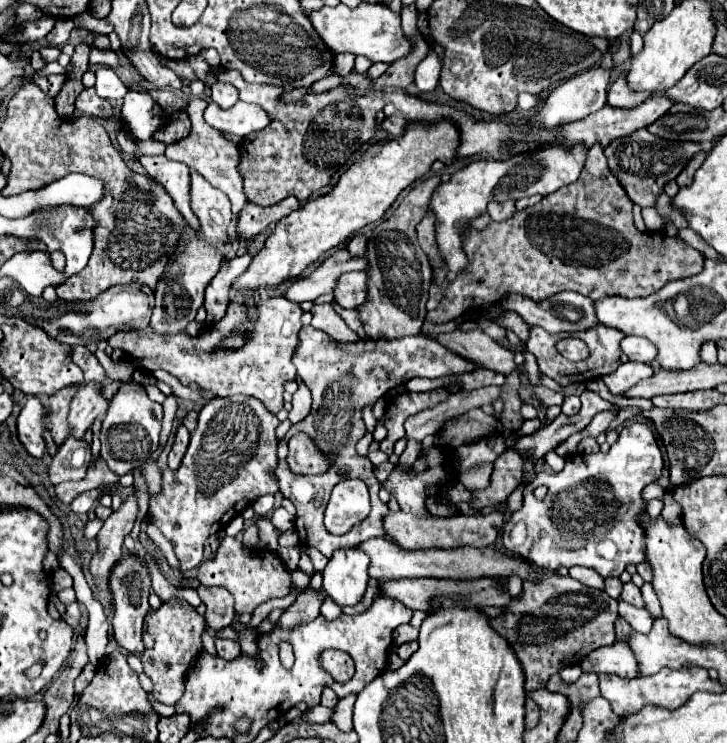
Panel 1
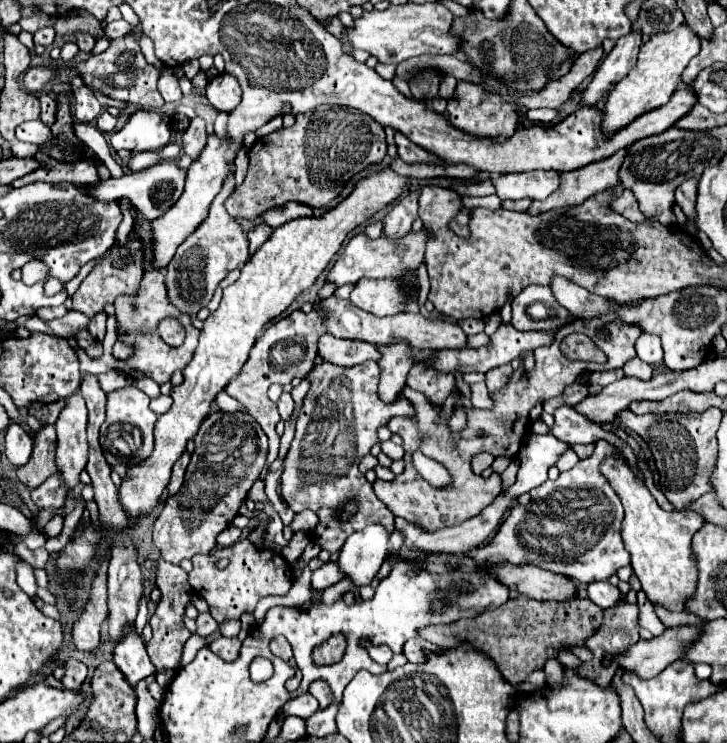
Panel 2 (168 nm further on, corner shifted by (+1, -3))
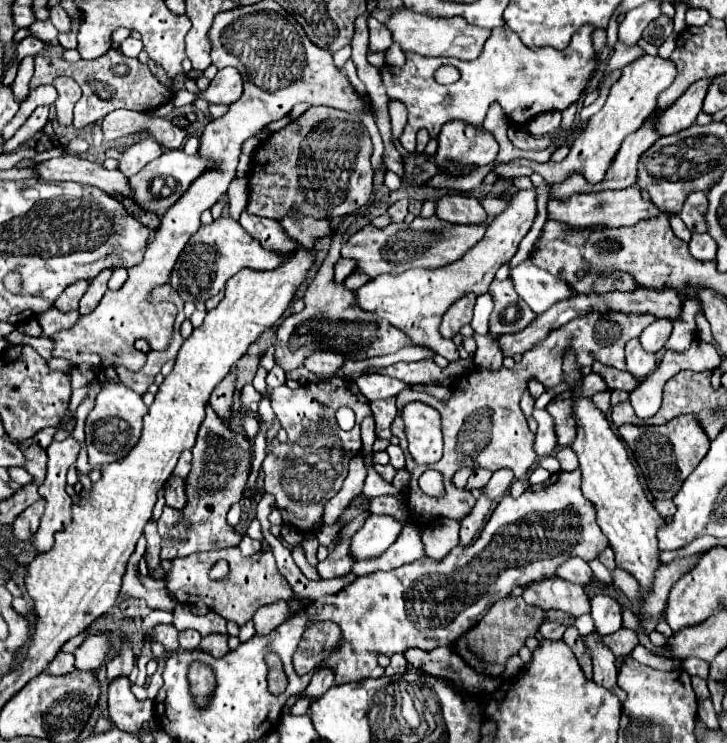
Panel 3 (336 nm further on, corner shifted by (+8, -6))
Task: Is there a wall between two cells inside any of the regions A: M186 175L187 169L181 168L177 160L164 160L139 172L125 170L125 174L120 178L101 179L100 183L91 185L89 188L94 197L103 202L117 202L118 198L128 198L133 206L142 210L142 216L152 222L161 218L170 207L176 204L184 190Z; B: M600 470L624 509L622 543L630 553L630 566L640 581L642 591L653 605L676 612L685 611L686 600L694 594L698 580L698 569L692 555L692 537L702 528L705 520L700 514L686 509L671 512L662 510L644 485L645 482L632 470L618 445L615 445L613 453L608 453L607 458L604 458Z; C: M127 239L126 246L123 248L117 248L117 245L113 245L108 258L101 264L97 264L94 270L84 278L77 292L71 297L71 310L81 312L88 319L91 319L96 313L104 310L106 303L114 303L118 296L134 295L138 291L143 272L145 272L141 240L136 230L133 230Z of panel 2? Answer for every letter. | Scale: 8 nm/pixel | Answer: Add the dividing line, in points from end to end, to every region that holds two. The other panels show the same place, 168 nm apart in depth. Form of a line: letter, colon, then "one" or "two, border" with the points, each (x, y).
A: one
B: one
C: one

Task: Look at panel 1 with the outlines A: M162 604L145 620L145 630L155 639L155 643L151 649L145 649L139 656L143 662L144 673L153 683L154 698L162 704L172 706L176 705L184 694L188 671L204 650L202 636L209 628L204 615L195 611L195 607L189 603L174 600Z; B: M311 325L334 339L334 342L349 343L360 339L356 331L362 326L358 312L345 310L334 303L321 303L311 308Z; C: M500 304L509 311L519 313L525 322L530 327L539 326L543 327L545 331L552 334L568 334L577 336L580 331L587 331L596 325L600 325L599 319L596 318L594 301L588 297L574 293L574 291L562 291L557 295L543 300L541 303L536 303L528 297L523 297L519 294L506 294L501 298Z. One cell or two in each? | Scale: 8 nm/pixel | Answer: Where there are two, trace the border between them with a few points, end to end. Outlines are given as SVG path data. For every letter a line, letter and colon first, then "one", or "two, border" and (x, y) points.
A: one
B: two, border (334, 304), (333, 308), (336, 312), (355, 331)
C: one

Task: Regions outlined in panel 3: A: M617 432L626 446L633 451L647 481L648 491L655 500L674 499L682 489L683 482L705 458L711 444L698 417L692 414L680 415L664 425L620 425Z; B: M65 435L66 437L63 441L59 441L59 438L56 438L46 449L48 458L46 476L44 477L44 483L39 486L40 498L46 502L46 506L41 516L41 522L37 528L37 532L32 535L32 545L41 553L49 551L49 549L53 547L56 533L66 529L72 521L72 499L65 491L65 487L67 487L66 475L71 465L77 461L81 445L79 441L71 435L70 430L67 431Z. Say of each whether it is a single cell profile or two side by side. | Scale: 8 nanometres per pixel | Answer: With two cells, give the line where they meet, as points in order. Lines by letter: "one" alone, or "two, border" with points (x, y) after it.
A: one
B: one

